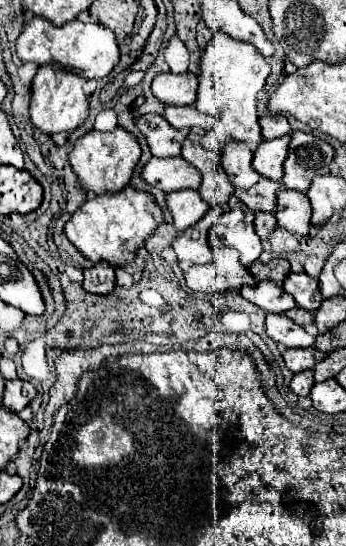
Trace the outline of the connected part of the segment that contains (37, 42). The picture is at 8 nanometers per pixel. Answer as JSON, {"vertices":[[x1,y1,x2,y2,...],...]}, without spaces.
{"vertices":[[34,16,24,24,24,30,16,40,16,54,22,62,36,62,38,66,60,64,72,72,80,72,80,76,86,80,106,78,120,60,116,38,102,24,72,20,64,26,54,26,42,16]]}

